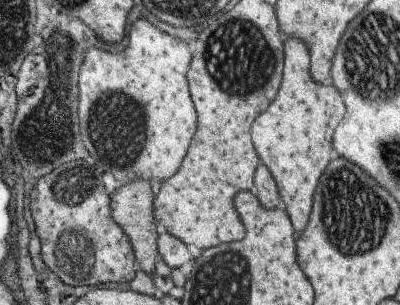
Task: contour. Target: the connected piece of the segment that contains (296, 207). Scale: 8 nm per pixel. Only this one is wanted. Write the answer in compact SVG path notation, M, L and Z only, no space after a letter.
M294 37L284 41L284 73L278 93L268 109L250 125L254 149L274 177L282 208L296 231L302 231L308 221L314 185L330 159L330 135L344 115L338 91L332 85L312 81L308 73L308 59L309 53L302 41Z

